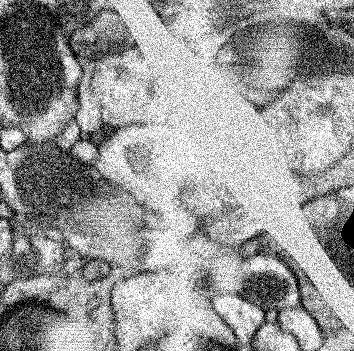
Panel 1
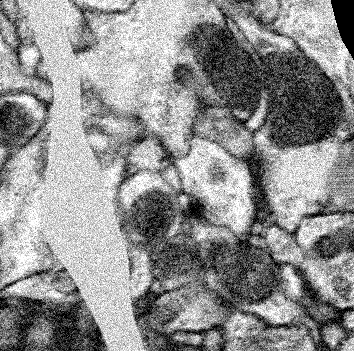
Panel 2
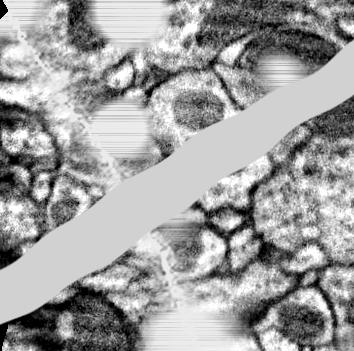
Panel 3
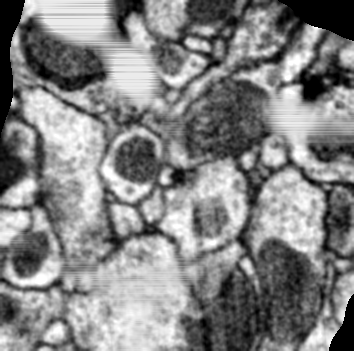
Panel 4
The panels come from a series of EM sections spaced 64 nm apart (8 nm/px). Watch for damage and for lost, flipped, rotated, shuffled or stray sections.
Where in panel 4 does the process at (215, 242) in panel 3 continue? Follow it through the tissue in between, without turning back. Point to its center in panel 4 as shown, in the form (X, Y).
(133, 159)

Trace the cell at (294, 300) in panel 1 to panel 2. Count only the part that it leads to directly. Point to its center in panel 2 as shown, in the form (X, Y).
(16, 117)

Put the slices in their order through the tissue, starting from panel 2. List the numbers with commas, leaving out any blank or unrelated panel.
2, 4, 3, 1

